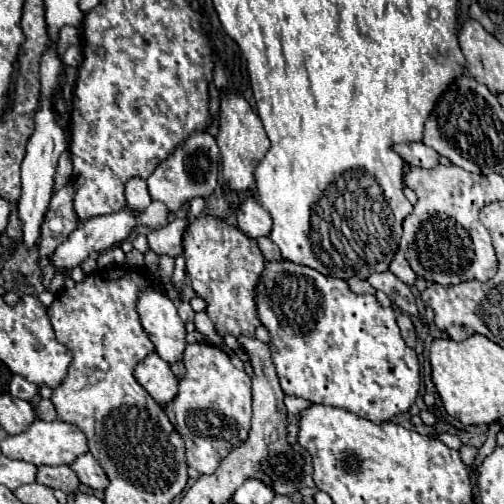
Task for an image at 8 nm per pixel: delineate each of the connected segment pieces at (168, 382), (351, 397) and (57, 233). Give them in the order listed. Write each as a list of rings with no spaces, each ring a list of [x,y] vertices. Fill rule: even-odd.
[[[156,353],[148,355],[142,363],[136,365],[134,377],[162,407],[166,407],[178,393],[176,375],[170,371],[170,365],[162,361]]]
[[[268,261],[266,269],[260,277],[260,283],[256,287],[256,301],[258,301],[258,317],[262,321],[262,325],[272,333],[272,343],[270,343],[270,351],[272,351],[272,363],[276,365],[278,371],[278,379],[282,385],[282,391],[288,395],[298,395],[304,399],[310,399],[312,403],[322,403],[322,405],[334,405],[352,413],[362,413],[362,417],[374,421],[374,423],[382,423],[382,421],[390,421],[394,415],[404,413],[410,409],[410,405],[414,403],[418,389],[420,389],[420,363],[416,357],[416,351],[406,347],[406,343],[400,337],[400,329],[396,325],[396,311],[392,307],[382,307],[378,305],[374,295],[356,295],[350,291],[348,283],[344,279],[336,279],[336,277],[324,277],[322,273],[306,267],[306,265],[296,265],[292,261]]]
[[[68,183],[60,191],[54,193],[50,201],[50,209],[42,223],[42,235],[38,243],[38,253],[42,259],[48,259],[54,249],[68,239],[68,235],[78,227],[76,213],[72,209],[74,199],[74,185]]]

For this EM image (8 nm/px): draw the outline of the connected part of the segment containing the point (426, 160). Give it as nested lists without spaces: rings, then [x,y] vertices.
[[[402,143],[402,145],[394,145],[394,151],[412,167],[424,167],[424,169],[432,169],[434,165],[440,163],[440,155],[424,145],[424,143]]]

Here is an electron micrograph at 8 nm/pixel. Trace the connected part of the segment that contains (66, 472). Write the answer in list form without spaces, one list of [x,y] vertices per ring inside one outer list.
[[[42,465],[42,467],[38,467],[36,481],[46,487],[52,487],[52,489],[62,489],[64,493],[76,493],[78,485],[80,485],[76,473],[68,465],[58,465],[58,467]]]

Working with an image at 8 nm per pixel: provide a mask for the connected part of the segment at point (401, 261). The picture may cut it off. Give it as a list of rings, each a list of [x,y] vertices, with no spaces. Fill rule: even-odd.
[[[402,251],[396,253],[394,261],[390,263],[390,271],[392,271],[402,283],[406,283],[408,287],[412,287],[414,281],[416,281],[416,273],[410,269],[410,265],[408,265],[408,261],[406,261],[406,257],[404,257]]]

